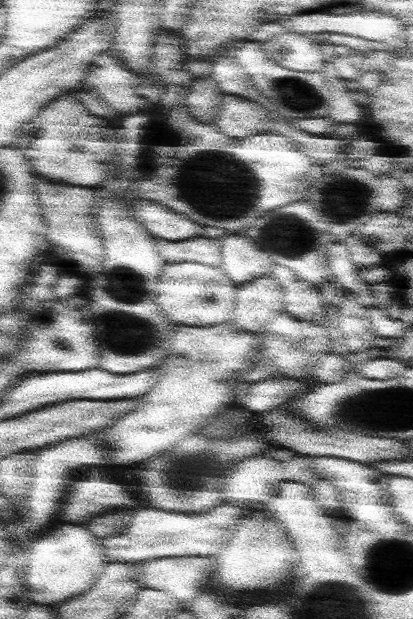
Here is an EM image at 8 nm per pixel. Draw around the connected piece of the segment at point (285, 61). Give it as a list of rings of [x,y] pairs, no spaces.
[[[286,32],[284,36],[276,36],[276,40],[260,42],[260,46],[278,66],[300,72],[320,71],[327,59],[316,50],[316,44],[302,34]]]

